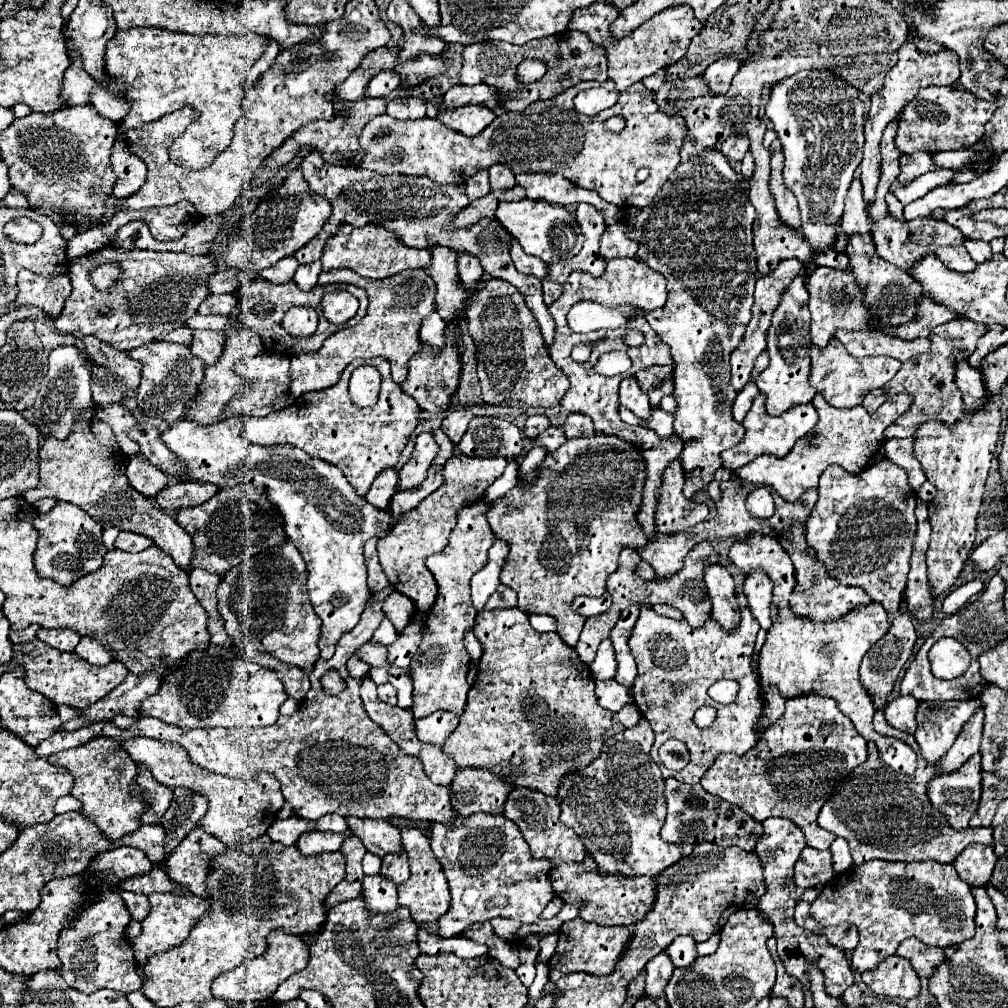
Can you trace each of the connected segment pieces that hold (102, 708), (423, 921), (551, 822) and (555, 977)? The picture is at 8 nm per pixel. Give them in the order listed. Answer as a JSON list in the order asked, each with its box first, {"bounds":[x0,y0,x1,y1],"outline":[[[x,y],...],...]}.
[{"bounds":[84,670,160,720],"outline":[[[148,670],[144,674],[128,672],[126,680],[116,690],[112,690],[100,702],[94,702],[88,708],[84,708],[84,712],[90,720],[112,720],[116,712],[140,716],[140,700],[144,700],[144,696],[152,696],[152,692],[156,692],[158,686],[160,676],[156,670]]]},{"bounds":[398,826,450,934],"outline":[[[408,826],[408,828],[402,828],[400,834],[402,834],[402,846],[408,852],[412,876],[404,884],[398,884],[398,902],[402,906],[410,908],[412,918],[416,920],[416,924],[422,930],[428,930],[428,932],[436,934],[438,932],[438,918],[444,916],[450,908],[450,890],[448,890],[446,876],[444,876],[440,864],[436,862],[432,850],[430,850],[428,836],[420,828]]]},{"bounds":[502,788,586,866],"outline":[[[514,788],[510,794],[508,794],[508,800],[504,802],[504,812],[502,812],[508,820],[516,822],[524,840],[530,844],[530,852],[534,858],[548,858],[552,866],[560,864],[560,862],[580,862],[584,860],[584,854],[586,854],[586,848],[580,840],[580,836],[570,830],[570,828],[564,828],[558,820],[560,816],[560,806],[558,806],[558,800],[554,796],[546,796],[546,794],[540,794],[538,790],[532,790],[532,788]]]},{"bounds":[550,918,630,982],"outline":[[[574,918],[560,928],[560,940],[556,954],[550,960],[550,980],[558,982],[564,974],[570,972],[588,972],[596,976],[606,976],[612,972],[616,964],[616,956],[624,950],[628,942],[630,928],[628,926],[598,926],[594,922],[586,922],[582,918]]]}]

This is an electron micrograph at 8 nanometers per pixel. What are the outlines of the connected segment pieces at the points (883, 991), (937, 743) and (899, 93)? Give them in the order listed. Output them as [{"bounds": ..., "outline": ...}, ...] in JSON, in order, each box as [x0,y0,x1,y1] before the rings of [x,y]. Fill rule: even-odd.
[{"bounds":[860,954,920,998],"outline":[[[892,954],[888,958],[884,958],[874,970],[866,970],[860,974],[862,982],[878,996],[900,996],[900,998],[914,998],[918,996],[920,992],[920,978],[916,976],[916,972],[912,970],[912,964],[898,956],[898,954]]]},{"bounds":[914,698,982,762],"outline":[[[980,698],[940,701],[940,704],[920,702],[916,714],[918,728],[914,732],[914,738],[920,744],[922,756],[928,758],[928,762],[936,762],[944,752],[948,752],[964,722],[980,706],[982,706]]]},{"bounds":[860,40,960,202],"outline":[[[908,40],[906,44],[900,46],[896,66],[892,66],[892,70],[886,74],[884,86],[872,94],[870,112],[868,112],[868,118],[866,118],[866,124],[864,124],[864,158],[860,162],[860,172],[862,172],[860,178],[862,178],[866,202],[872,200],[872,196],[876,194],[876,184],[878,184],[878,176],[880,176],[878,146],[880,146],[880,140],[882,140],[884,126],[888,126],[890,120],[894,120],[898,116],[900,108],[904,108],[904,104],[908,100],[912,100],[912,96],[918,92],[918,88],[924,88],[924,86],[954,86],[954,82],[958,78],[960,78],[960,68],[958,68],[956,52],[952,52],[948,48],[936,52],[936,54],[920,52],[912,40]]]}]

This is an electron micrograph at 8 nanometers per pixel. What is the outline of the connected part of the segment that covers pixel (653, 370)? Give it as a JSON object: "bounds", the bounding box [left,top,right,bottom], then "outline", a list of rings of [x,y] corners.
{"bounds":[634,366,674,408],"outline":[[[650,366],[634,376],[640,388],[648,394],[652,408],[656,408],[666,394],[674,392],[674,366]]]}

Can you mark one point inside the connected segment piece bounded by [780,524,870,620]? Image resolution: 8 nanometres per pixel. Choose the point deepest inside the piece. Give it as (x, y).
(817, 596)

